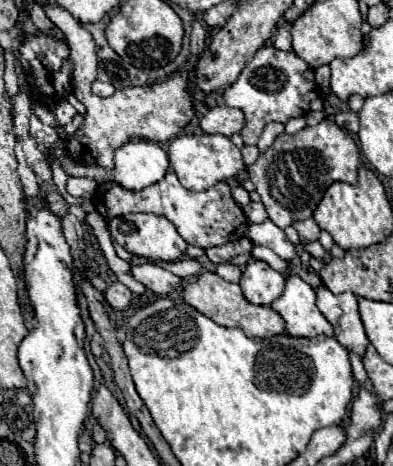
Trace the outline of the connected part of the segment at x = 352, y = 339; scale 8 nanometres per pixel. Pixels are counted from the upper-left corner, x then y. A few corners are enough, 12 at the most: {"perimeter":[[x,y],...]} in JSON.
{"perimeter":[[315,289],[317,307],[335,329],[335,339],[365,353],[357,297]]}

